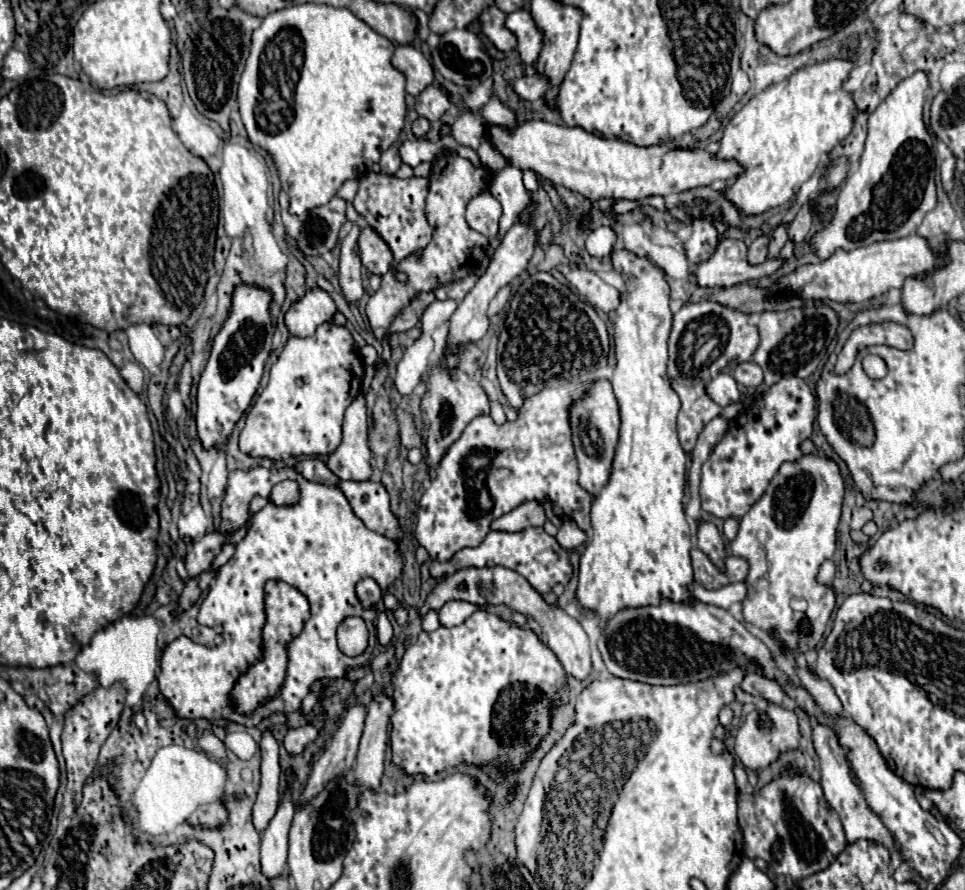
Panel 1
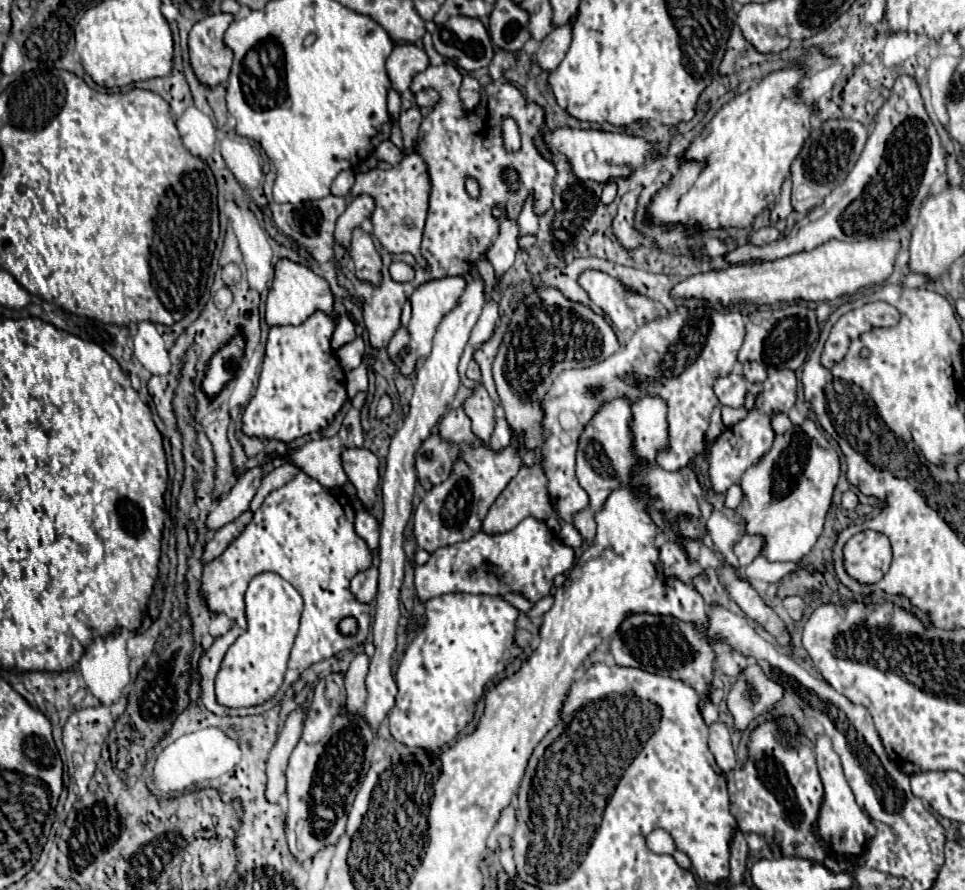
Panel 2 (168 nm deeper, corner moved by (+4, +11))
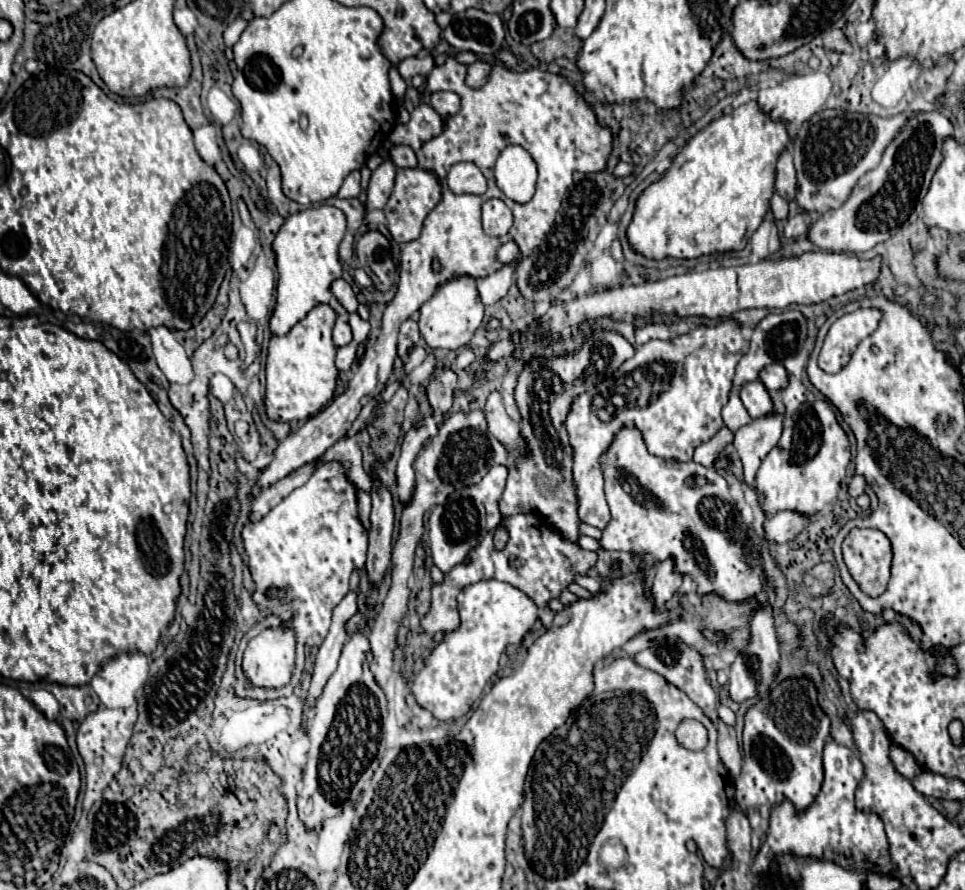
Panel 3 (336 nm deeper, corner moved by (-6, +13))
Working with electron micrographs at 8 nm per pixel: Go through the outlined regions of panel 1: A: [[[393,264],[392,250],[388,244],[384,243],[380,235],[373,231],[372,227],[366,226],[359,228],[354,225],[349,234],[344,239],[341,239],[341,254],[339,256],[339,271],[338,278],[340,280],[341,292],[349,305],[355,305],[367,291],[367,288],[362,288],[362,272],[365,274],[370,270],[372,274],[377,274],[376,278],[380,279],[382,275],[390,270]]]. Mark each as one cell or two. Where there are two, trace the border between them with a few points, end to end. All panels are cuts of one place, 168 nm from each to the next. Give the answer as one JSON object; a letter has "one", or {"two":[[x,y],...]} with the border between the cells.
{"A":{"two":[[360,228],[356,243],[360,262],[364,270]]}}

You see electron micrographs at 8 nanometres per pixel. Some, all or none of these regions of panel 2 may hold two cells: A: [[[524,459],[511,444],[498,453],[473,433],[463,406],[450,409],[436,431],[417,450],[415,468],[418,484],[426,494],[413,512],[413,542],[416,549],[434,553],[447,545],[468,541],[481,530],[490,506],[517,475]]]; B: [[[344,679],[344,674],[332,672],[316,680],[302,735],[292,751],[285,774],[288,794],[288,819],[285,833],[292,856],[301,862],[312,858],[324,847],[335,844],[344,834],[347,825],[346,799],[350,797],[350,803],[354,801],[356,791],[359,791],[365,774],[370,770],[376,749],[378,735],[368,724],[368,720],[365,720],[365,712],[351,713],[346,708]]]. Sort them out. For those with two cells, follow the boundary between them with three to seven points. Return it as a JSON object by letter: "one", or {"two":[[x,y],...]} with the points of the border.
{"A":{"two":[[436,430],[446,440],[456,442],[461,447],[461,454],[447,478],[426,492]]},"B":"one"}

